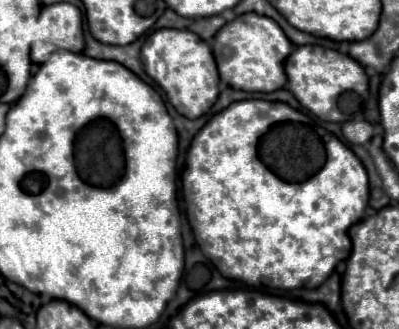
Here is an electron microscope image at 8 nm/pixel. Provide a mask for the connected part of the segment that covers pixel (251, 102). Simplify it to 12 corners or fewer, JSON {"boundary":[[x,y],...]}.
{"boundary":[[235,101],[181,173],[223,277],[315,289],[363,163],[287,103]]}

